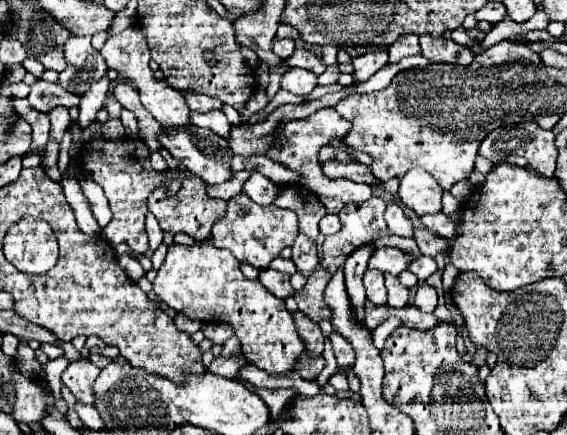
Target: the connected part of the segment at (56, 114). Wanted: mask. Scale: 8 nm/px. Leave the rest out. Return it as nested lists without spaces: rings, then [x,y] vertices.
[[[54,107],[52,111],[48,111],[48,117],[50,117],[50,121],[52,121],[52,137],[56,139],[56,141],[60,141],[62,139],[62,135],[64,135],[64,131],[66,131],[66,127],[70,125],[68,121],[70,121],[70,115],[68,115],[68,109],[66,107]]]

